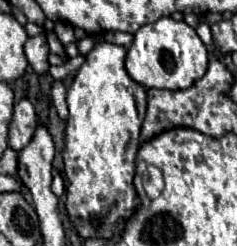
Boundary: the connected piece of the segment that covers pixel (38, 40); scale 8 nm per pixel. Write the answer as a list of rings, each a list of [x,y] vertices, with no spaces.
[[[37,34],[25,42],[25,56],[37,74],[41,74],[49,68],[49,64],[47,64],[49,46],[45,40],[45,34]]]

